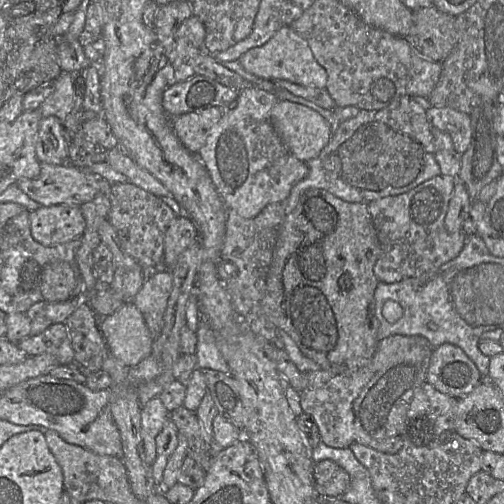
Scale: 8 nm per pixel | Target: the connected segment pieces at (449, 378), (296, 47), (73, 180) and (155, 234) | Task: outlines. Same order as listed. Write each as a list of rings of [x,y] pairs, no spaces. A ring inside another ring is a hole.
[[[444,343],[434,348],[426,383],[459,398],[470,393],[482,380],[478,367],[460,347]]]
[[[290,26],[282,27],[264,45],[246,51],[238,61],[246,71],[261,79],[282,79],[306,87],[326,88],[326,70],[316,61],[308,42]]]
[[[40,163],[40,173],[36,178],[22,178],[16,184],[27,196],[42,206],[68,205],[80,207],[82,204],[91,201],[99,191],[99,182],[94,179],[94,174],[91,169],[79,169],[70,163],[61,165]]]
[[[111,184],[108,221],[114,227],[122,250],[145,270],[163,268],[164,234],[176,218],[175,212],[163,200],[134,184]]]

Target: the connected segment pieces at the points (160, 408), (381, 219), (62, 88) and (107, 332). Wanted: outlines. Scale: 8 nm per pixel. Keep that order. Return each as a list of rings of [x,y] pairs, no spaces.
[[[159,397],[151,399],[141,409],[142,439],[144,442],[145,459],[152,465],[157,458],[156,437],[170,418],[170,412],[166,409]]]
[[[440,174],[412,190],[394,196],[372,200],[368,209],[381,244],[381,254],[374,266],[379,281],[399,282],[420,276],[458,256],[466,242],[463,230],[450,232],[445,226],[456,178]]]
[[[62,71],[55,79],[53,93],[38,108],[43,117],[55,116],[63,121],[70,113],[75,101],[74,75]]]
[[[133,302],[99,318],[99,329],[109,354],[129,368],[152,354],[153,337]]]

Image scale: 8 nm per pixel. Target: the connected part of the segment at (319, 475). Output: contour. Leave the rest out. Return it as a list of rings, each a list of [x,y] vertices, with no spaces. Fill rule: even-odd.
[[[321,460],[314,465],[314,480],[326,499],[340,498],[350,486],[346,470],[332,460]]]

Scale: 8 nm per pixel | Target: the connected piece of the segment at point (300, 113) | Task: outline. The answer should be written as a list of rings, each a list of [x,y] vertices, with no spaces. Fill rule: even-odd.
[[[288,100],[275,103],[270,120],[286,148],[304,162],[317,158],[332,134],[330,124],[317,111]]]

